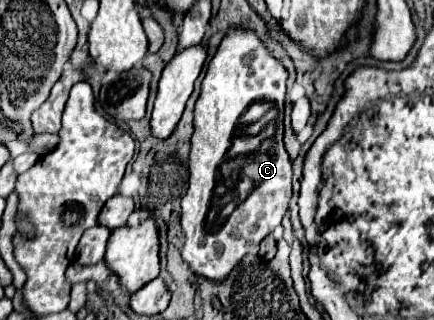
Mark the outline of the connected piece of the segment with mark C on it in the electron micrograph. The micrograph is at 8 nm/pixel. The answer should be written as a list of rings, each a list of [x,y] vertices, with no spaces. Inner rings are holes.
[[[228,27],[216,55],[208,63],[206,77],[201,84],[200,97],[194,105],[194,133],[192,133],[192,151],[190,151],[190,179],[188,191],[182,197],[182,231],[184,247],[182,259],[188,263],[192,273],[206,277],[210,281],[222,283],[228,279],[228,273],[240,265],[240,261],[268,237],[288,213],[288,203],[292,197],[292,163],[284,147],[284,99],[286,99],[286,67],[270,53],[252,53],[244,49],[240,39],[252,39],[266,45],[254,29],[248,27]],[[256,101],[270,103],[268,109],[274,109],[278,103],[278,119],[260,119],[258,123],[248,125],[248,151],[234,155],[232,145],[236,139],[236,129],[240,127],[242,113]]]

